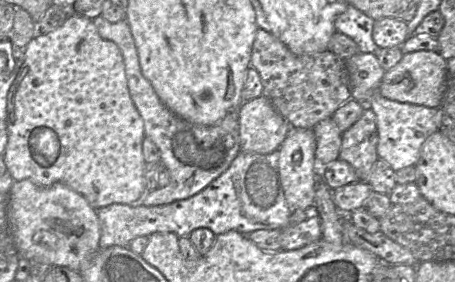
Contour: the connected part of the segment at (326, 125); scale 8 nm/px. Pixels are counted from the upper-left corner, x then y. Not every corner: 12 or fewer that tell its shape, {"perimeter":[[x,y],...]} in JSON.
{"perimeter":[[332,117],[313,127],[315,158],[324,167],[339,158],[342,134]]}

